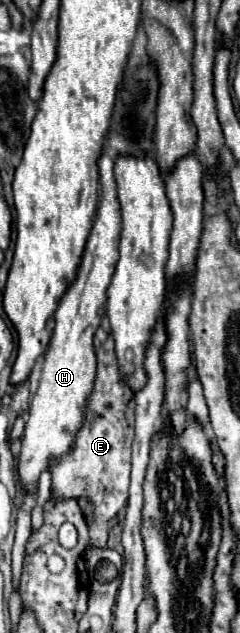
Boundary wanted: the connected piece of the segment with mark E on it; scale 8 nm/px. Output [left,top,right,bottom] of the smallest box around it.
[53,331,135,547]

